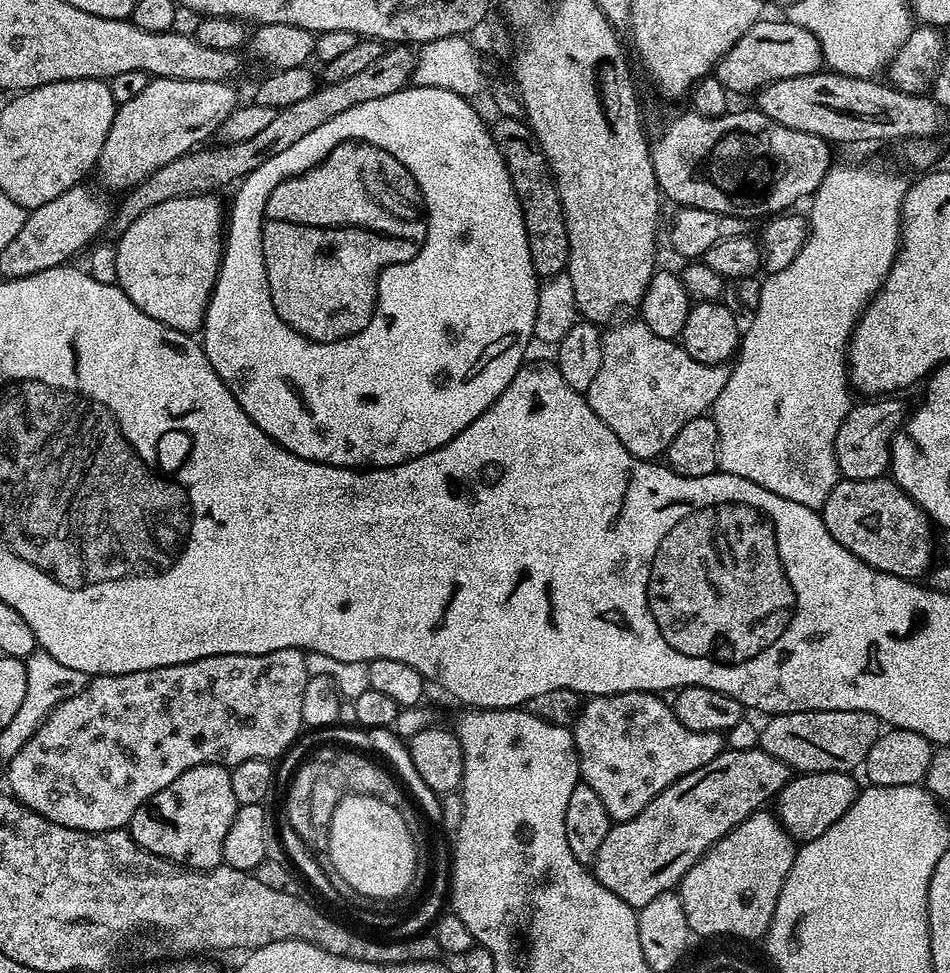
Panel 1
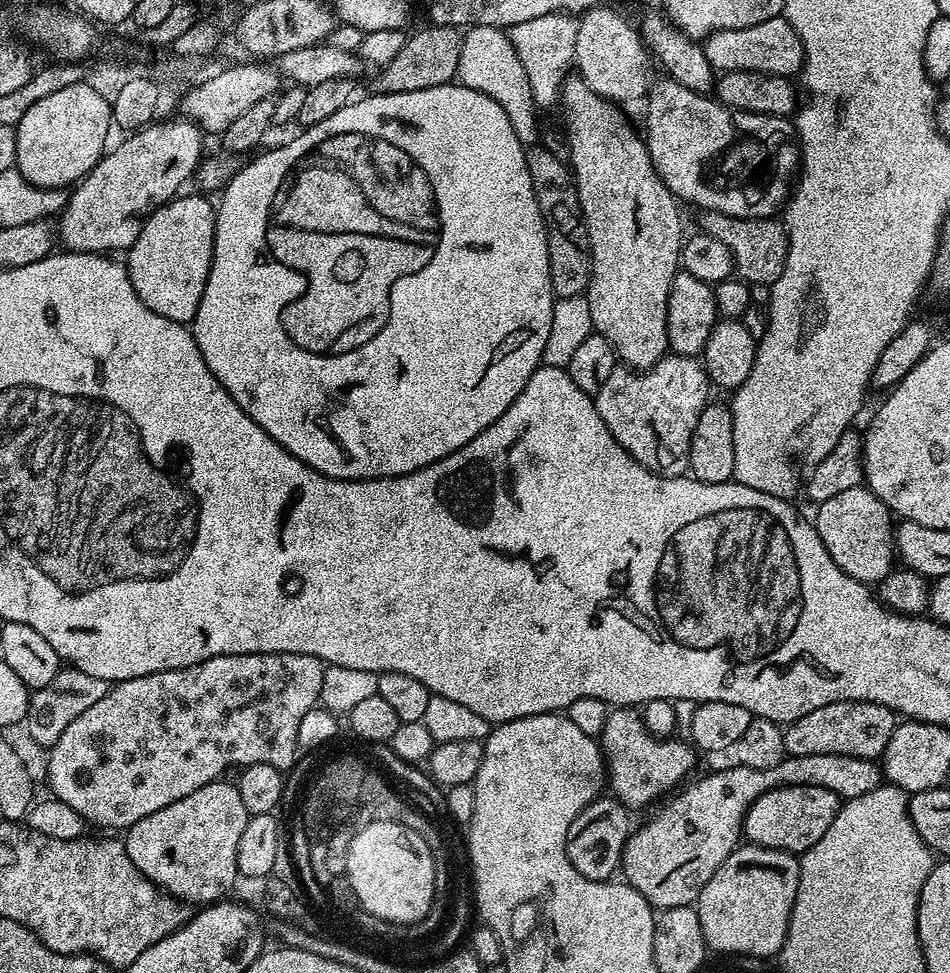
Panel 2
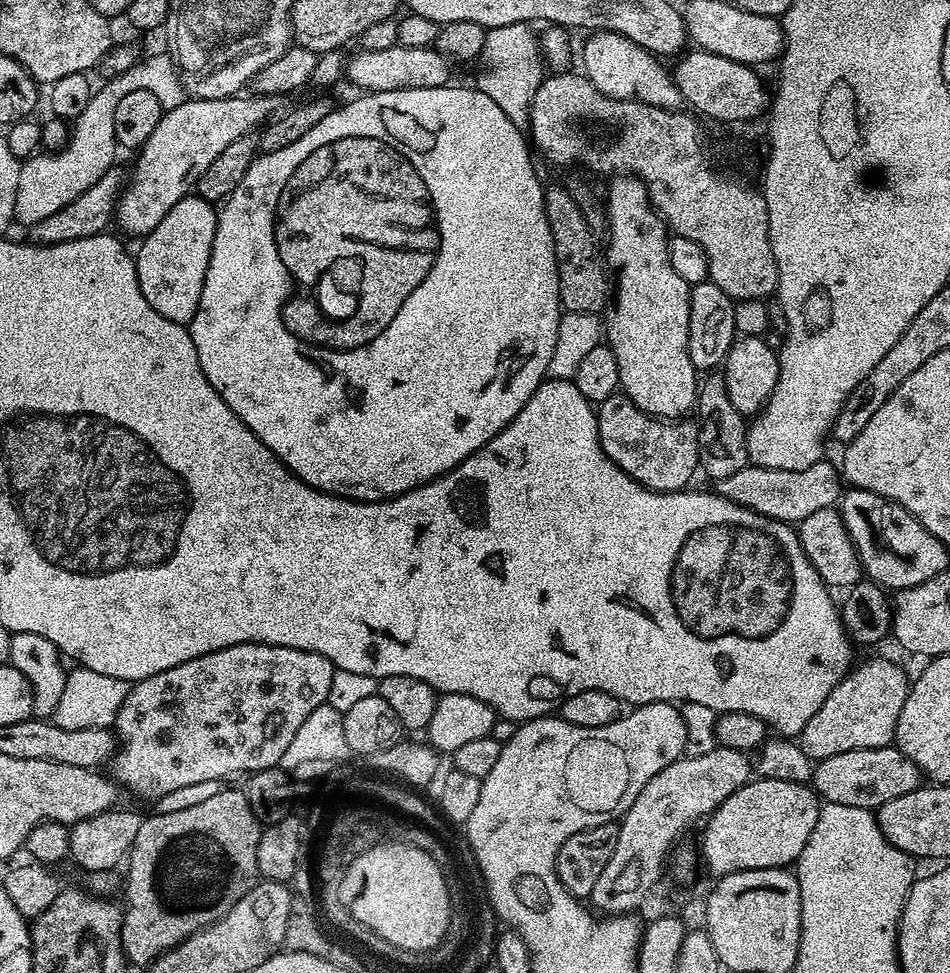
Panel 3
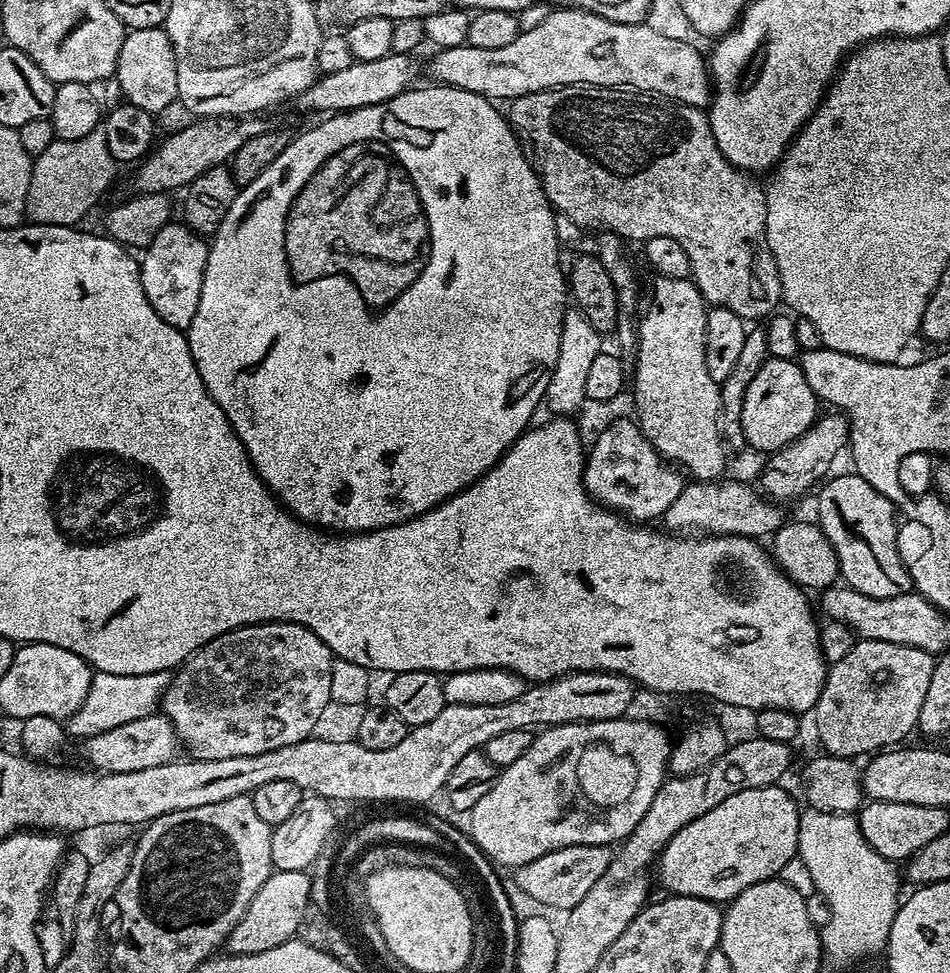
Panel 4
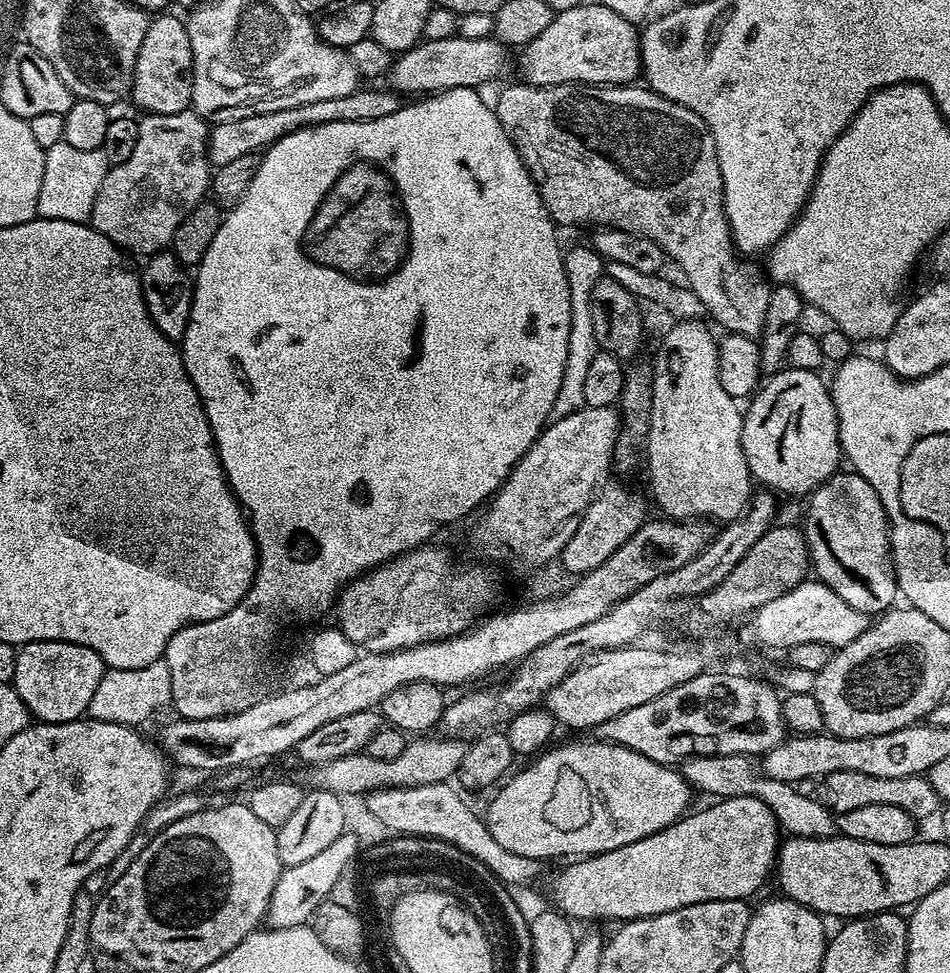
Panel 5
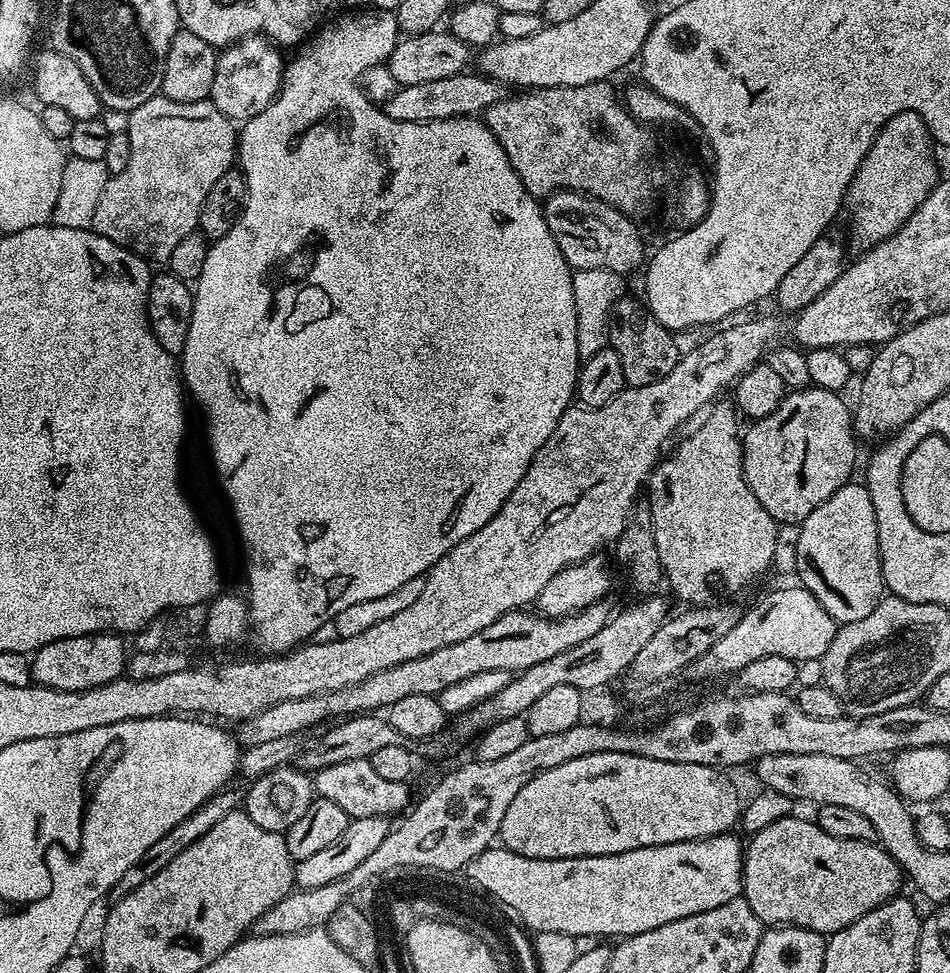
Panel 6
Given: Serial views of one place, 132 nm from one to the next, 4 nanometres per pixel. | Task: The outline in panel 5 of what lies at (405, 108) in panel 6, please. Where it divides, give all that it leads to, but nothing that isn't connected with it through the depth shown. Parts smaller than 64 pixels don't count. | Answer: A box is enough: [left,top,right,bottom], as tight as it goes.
[208,86,401,168]

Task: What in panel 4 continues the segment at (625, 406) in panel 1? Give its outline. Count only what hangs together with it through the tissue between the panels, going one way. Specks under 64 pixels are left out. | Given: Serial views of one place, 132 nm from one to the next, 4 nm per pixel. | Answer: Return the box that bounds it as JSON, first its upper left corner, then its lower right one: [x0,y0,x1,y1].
[584,418,685,522]

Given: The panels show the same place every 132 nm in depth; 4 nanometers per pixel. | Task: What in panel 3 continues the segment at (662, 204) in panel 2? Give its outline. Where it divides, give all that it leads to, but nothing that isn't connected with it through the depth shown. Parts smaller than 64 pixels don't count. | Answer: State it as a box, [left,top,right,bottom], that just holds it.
[606,174,698,422]

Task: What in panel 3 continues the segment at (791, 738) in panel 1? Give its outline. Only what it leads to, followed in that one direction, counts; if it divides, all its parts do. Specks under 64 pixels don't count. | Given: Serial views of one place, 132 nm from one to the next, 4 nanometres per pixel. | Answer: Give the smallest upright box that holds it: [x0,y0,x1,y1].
[799,660,910,762]

